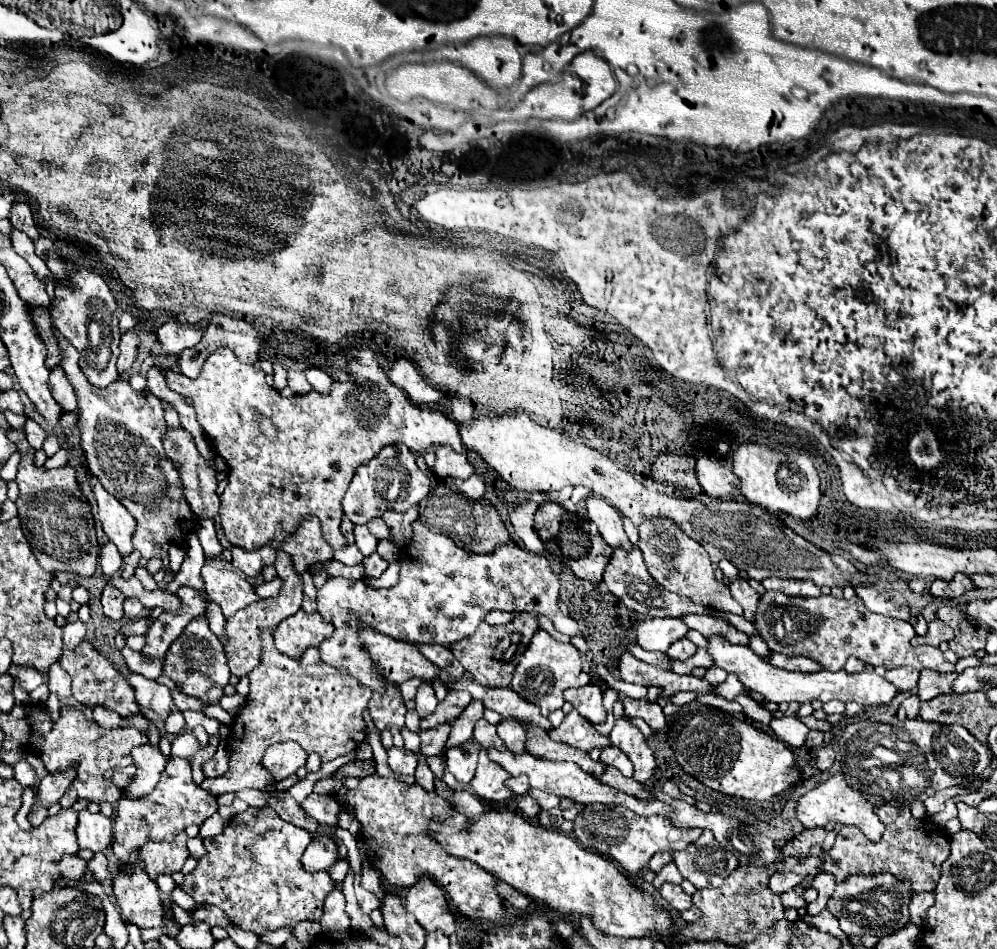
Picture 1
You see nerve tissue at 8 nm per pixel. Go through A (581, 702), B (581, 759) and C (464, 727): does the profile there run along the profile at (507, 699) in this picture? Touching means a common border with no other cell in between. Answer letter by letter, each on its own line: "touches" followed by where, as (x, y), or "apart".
A: apart
B: touches (535, 724)
C: touches (481, 702)

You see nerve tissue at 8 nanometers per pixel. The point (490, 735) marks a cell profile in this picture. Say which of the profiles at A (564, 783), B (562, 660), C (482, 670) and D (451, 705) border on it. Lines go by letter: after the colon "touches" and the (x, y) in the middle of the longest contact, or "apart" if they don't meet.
A: touches (495, 748)
B: apart
C: apart
D: apart

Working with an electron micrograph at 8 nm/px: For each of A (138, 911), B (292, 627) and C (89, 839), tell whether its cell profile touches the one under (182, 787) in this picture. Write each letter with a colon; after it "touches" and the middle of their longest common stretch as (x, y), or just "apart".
A: touches (129, 855)
B: apart
C: touches (111, 831)

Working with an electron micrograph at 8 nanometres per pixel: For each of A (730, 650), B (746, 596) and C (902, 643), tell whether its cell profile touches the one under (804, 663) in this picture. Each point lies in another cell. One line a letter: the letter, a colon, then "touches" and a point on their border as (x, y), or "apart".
A: touches (791, 670)
B: apart
C: touches (800, 656)

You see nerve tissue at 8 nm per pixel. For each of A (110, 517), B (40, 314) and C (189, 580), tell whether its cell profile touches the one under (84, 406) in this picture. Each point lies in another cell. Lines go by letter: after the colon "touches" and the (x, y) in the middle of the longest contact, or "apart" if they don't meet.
A: touches (122, 505)
B: touches (56, 344)
C: touches (187, 534)

